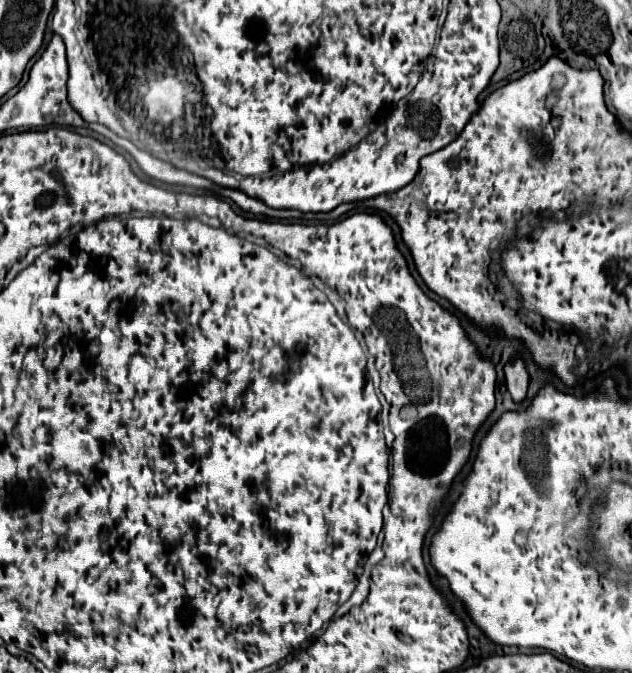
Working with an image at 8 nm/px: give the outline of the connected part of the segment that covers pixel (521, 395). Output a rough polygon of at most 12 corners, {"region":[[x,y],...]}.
{"region":[[523,360],[505,366],[507,390],[521,404],[527,398],[529,374]]}

